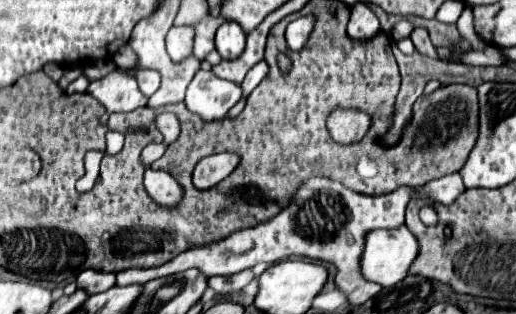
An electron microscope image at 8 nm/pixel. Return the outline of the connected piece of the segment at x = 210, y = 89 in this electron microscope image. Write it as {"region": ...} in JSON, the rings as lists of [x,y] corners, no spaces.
{"region":[[[201,69],[187,89],[185,105],[201,119],[217,121],[227,115],[227,111],[241,99],[241,95],[241,85],[223,81],[211,71]]]}

